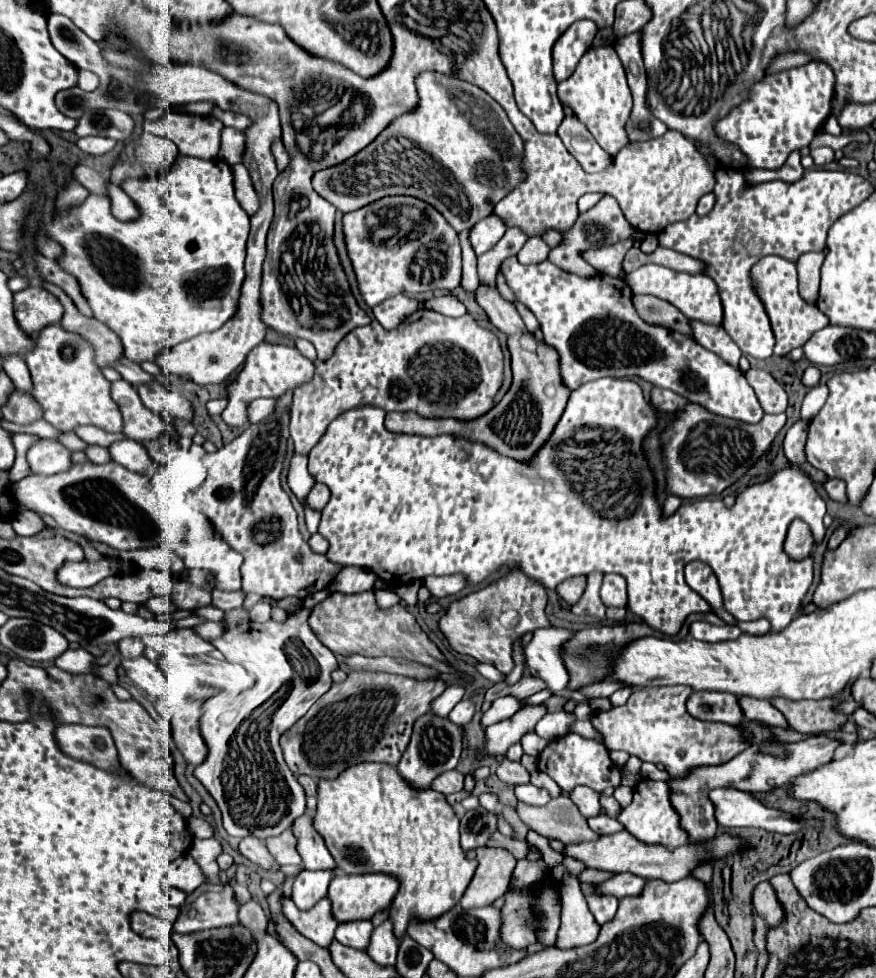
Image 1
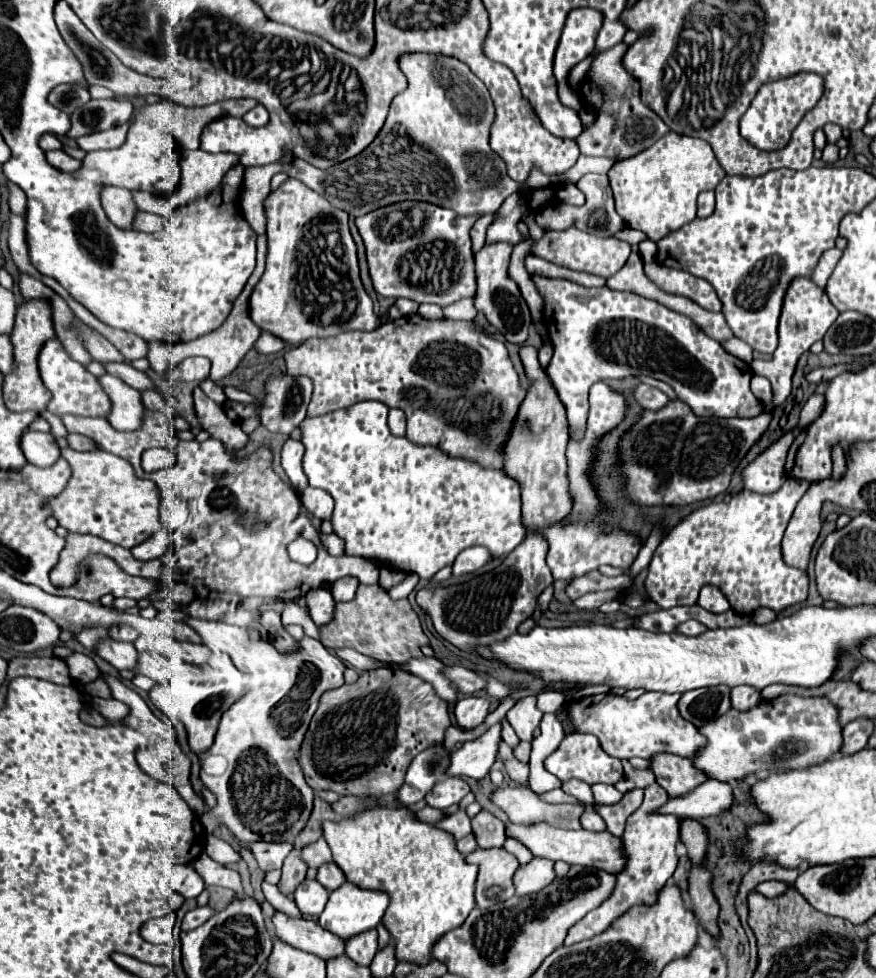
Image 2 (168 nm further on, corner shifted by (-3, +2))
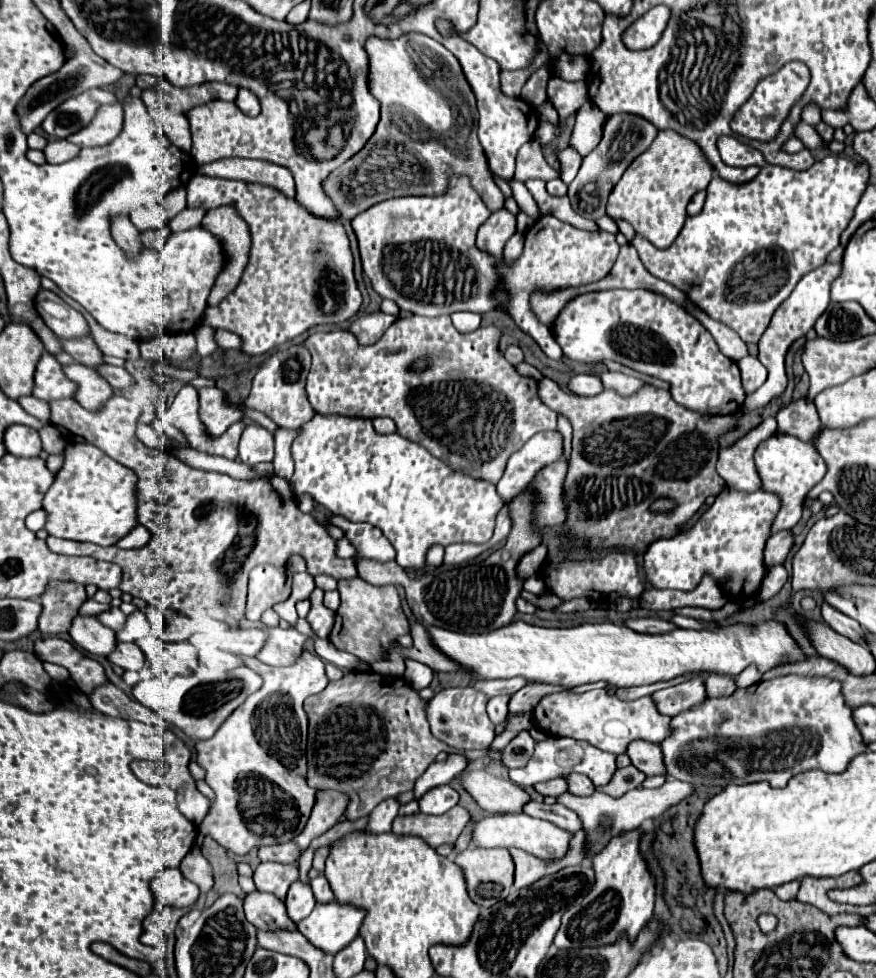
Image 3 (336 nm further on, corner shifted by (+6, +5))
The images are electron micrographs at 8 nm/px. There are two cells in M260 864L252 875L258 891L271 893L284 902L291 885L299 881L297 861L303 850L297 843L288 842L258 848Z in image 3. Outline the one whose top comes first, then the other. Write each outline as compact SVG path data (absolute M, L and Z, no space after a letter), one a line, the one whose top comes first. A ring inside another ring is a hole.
M288 842L274 846L260 847L257 852L257 856L261 859L261 862L274 861L284 864L297 864L303 850L297 843Z
M274 861L260 862L258 867L253 869L251 877L254 880L256 889L271 893L284 902L286 894L291 885L299 881L299 869L297 864L284 864Z

